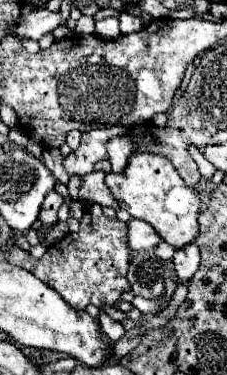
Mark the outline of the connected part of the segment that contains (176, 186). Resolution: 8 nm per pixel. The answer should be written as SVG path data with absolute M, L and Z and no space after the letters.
M133 153L125 171L109 173L105 179L113 197L119 201L121 209L125 209L131 217L147 221L157 229L157 233L173 247L185 247L193 243L199 233L197 215L201 213L199 193L185 185L181 175L173 169L173 163L167 157L155 153Z

